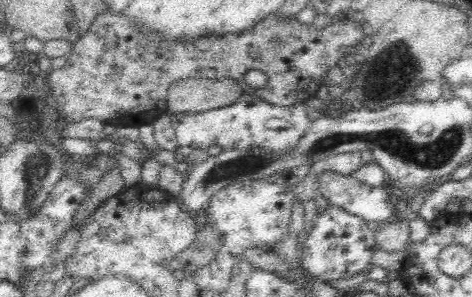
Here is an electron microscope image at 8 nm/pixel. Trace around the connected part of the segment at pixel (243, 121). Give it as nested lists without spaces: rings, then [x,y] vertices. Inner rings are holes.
[[[246,94],[239,97],[234,105],[218,110],[197,115],[171,116],[171,123],[180,147],[206,150],[209,147],[220,147],[221,151],[261,149],[266,153],[276,154],[296,147],[302,135],[311,126],[302,103],[280,107],[266,103],[263,99],[254,97],[254,95]],[[282,123],[288,123],[288,127],[282,127]]]

